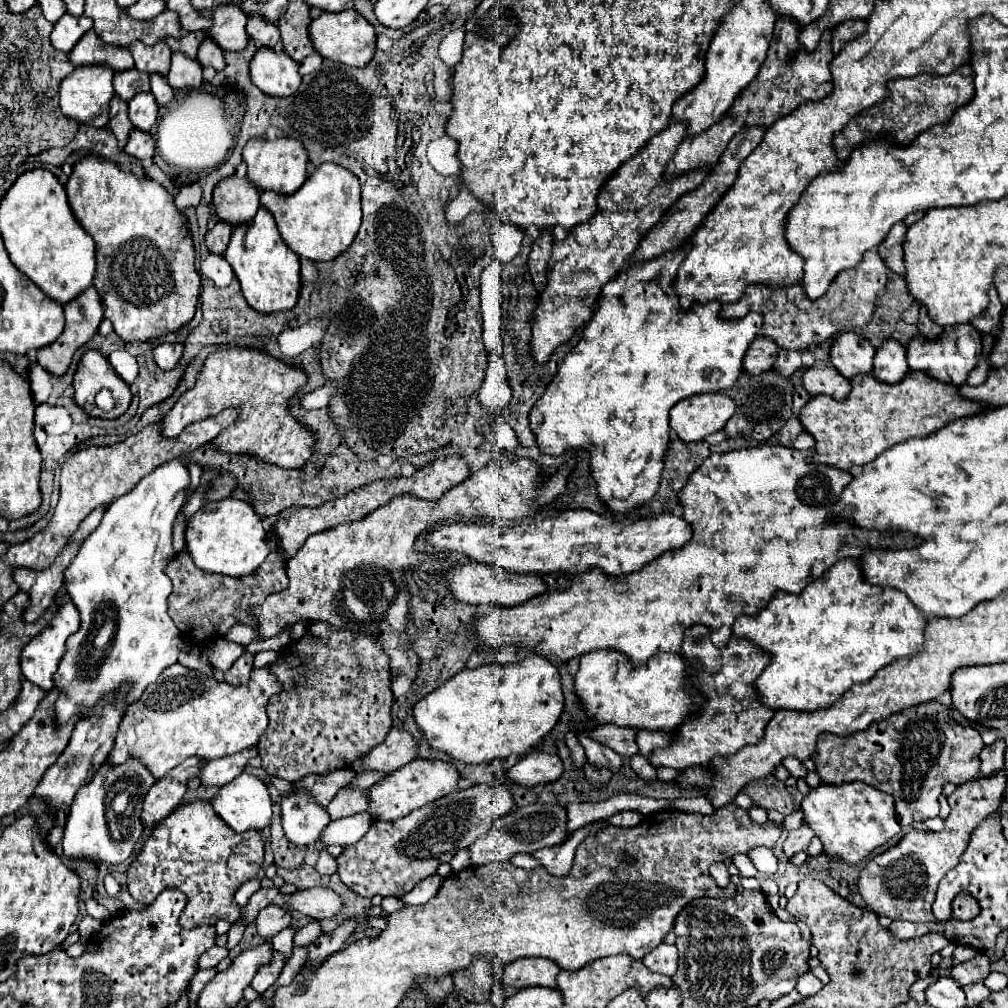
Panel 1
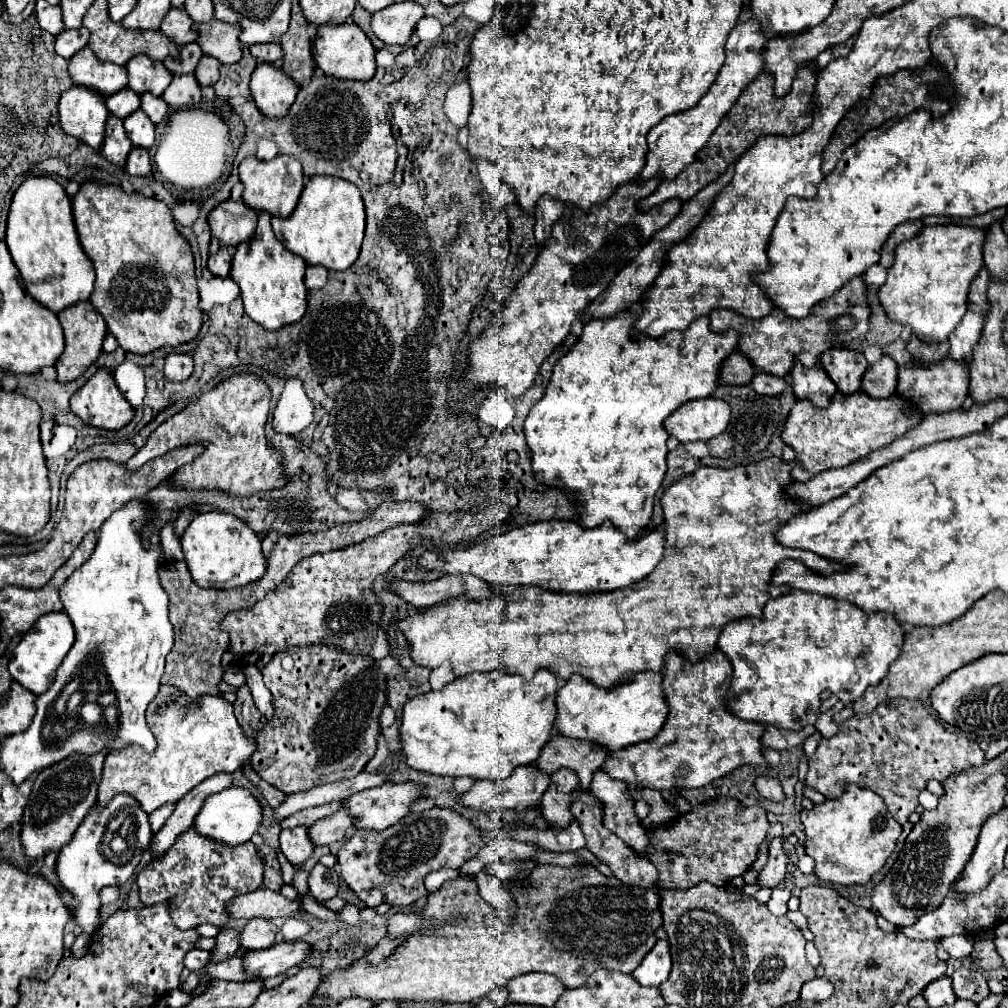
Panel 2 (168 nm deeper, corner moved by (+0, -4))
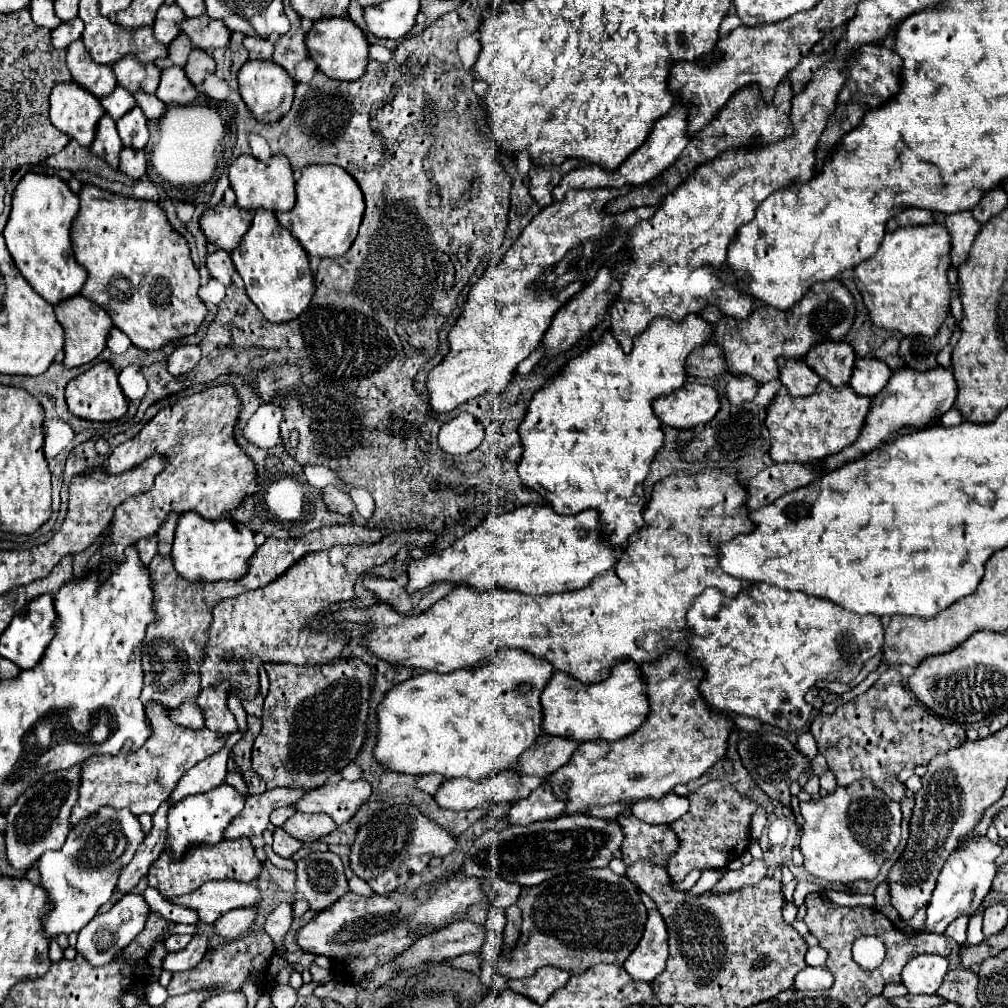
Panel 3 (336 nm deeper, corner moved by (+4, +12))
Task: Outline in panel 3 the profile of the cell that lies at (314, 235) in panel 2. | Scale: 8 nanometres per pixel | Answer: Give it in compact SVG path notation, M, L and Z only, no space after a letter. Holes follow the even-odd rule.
M305 166L297 180L297 202L293 210L287 214L277 212L275 216L279 224L287 226L301 242L309 256L339 258L355 242L363 210L363 194L349 172L341 170L341 166ZM283 218L287 218L287 222L283 222Z

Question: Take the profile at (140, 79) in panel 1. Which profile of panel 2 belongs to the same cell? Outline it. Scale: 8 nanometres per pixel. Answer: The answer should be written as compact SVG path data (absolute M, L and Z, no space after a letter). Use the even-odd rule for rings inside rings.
M123 88L121 92L117 92L115 96L109 96L109 98L105 100L107 110L109 110L113 116L117 116L119 120L123 120L123 118L127 118L129 114L133 114L135 110L139 110L139 104L141 104L139 96L137 96L133 90L129 90L129 88Z

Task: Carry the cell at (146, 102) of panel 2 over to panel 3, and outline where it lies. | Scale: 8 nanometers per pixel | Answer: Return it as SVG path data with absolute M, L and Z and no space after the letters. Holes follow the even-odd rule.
M139 90L139 92L133 94L133 96L135 96L135 100L137 100L137 106L145 112L145 116L147 116L149 120L157 120L157 118L163 116L165 104L163 104L155 94L147 94L147 92Z

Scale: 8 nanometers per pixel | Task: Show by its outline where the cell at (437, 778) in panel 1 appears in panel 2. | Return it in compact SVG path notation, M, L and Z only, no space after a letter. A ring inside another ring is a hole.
M387 782L349 796L341 808L353 816L353 826L357 830L385 830L409 814L409 806L419 798L419 794L421 788L413 782Z

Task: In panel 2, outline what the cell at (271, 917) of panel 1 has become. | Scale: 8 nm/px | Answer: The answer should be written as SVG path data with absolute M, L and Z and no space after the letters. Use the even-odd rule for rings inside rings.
M253 918L245 924L245 928L239 932L239 944L247 950L261 950L269 948L275 940L277 926L271 920Z

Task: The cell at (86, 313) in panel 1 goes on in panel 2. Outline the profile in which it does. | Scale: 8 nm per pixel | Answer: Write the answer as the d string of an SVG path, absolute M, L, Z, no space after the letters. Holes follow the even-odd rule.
M89 302L73 304L73 306L65 308L63 312L59 312L57 318L65 332L65 352L61 354L61 358L55 364L57 374L59 374L57 380L71 382L71 380L83 376L89 370L89 366L99 358L99 354L103 350L103 340L107 336L107 324L105 324L103 316Z

